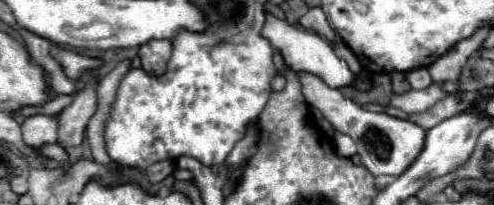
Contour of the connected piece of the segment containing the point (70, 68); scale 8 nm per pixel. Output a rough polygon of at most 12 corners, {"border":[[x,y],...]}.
{"border":[[50,47],[64,75],[78,79],[84,71],[102,67],[102,59]]}

